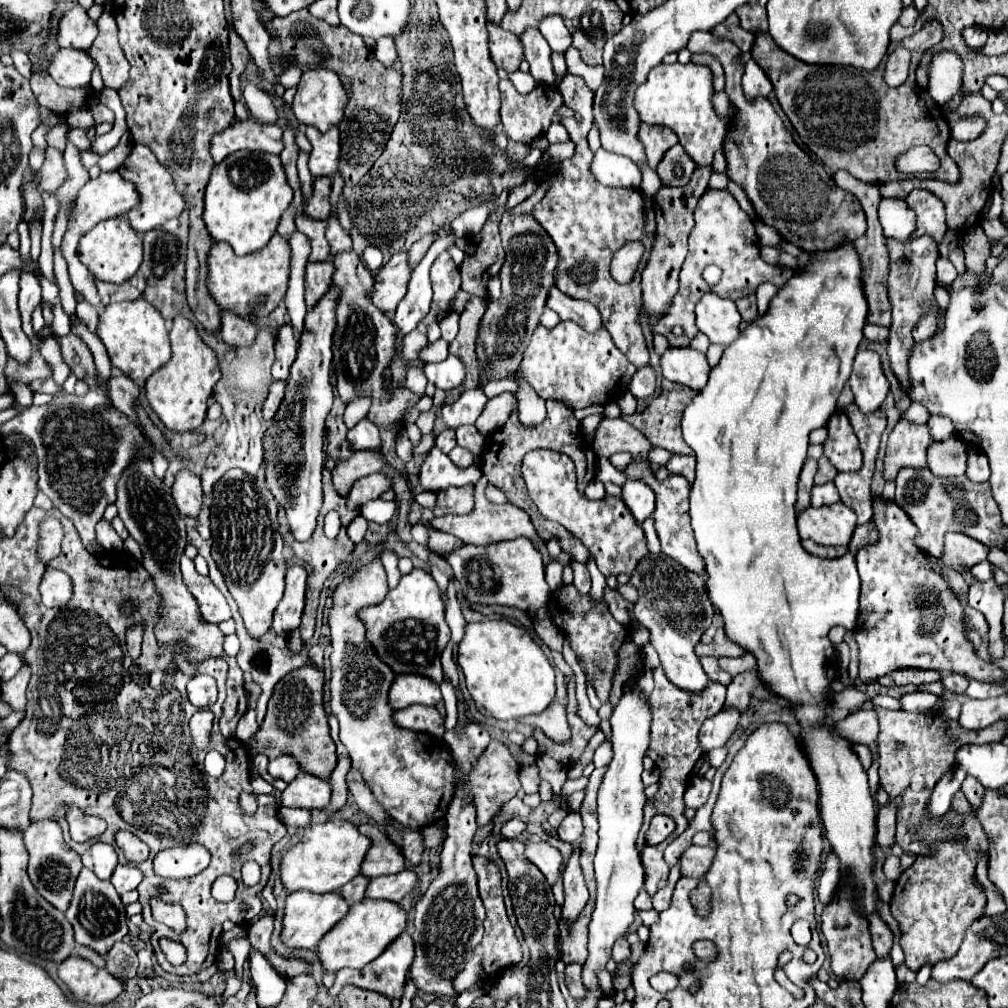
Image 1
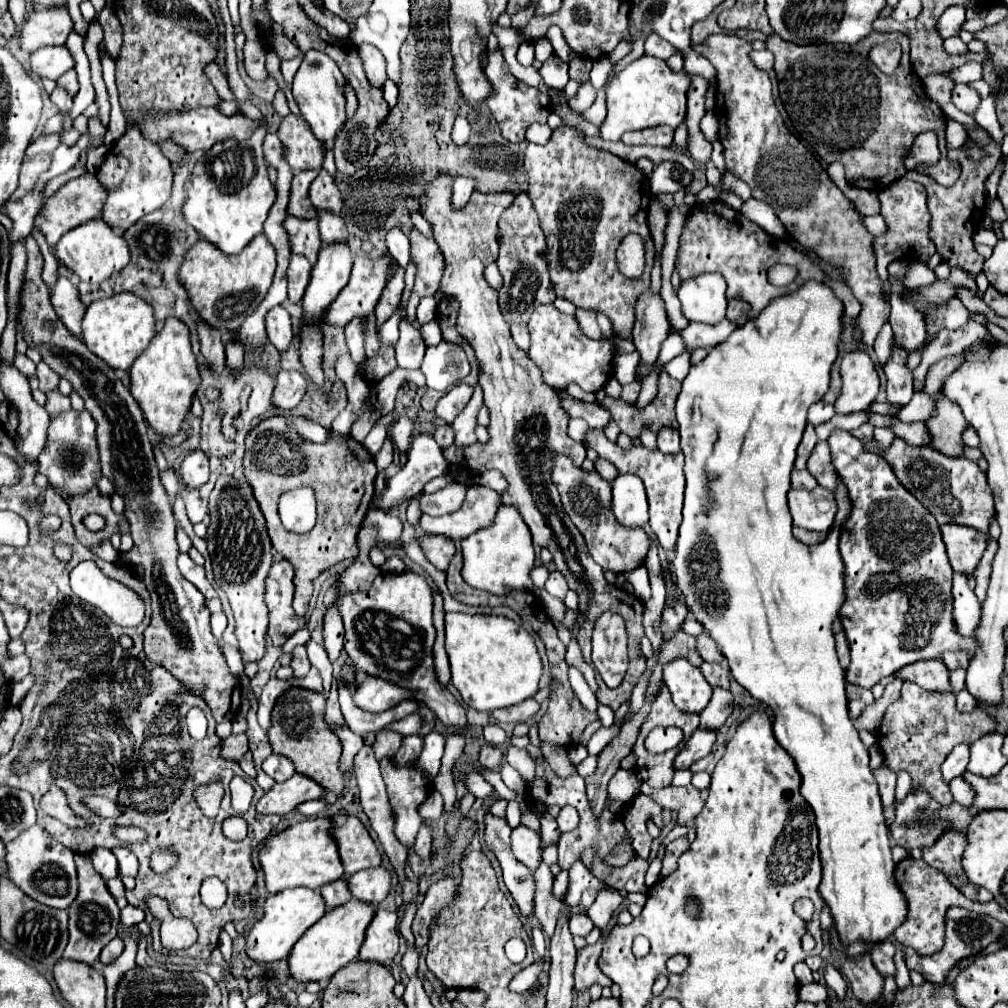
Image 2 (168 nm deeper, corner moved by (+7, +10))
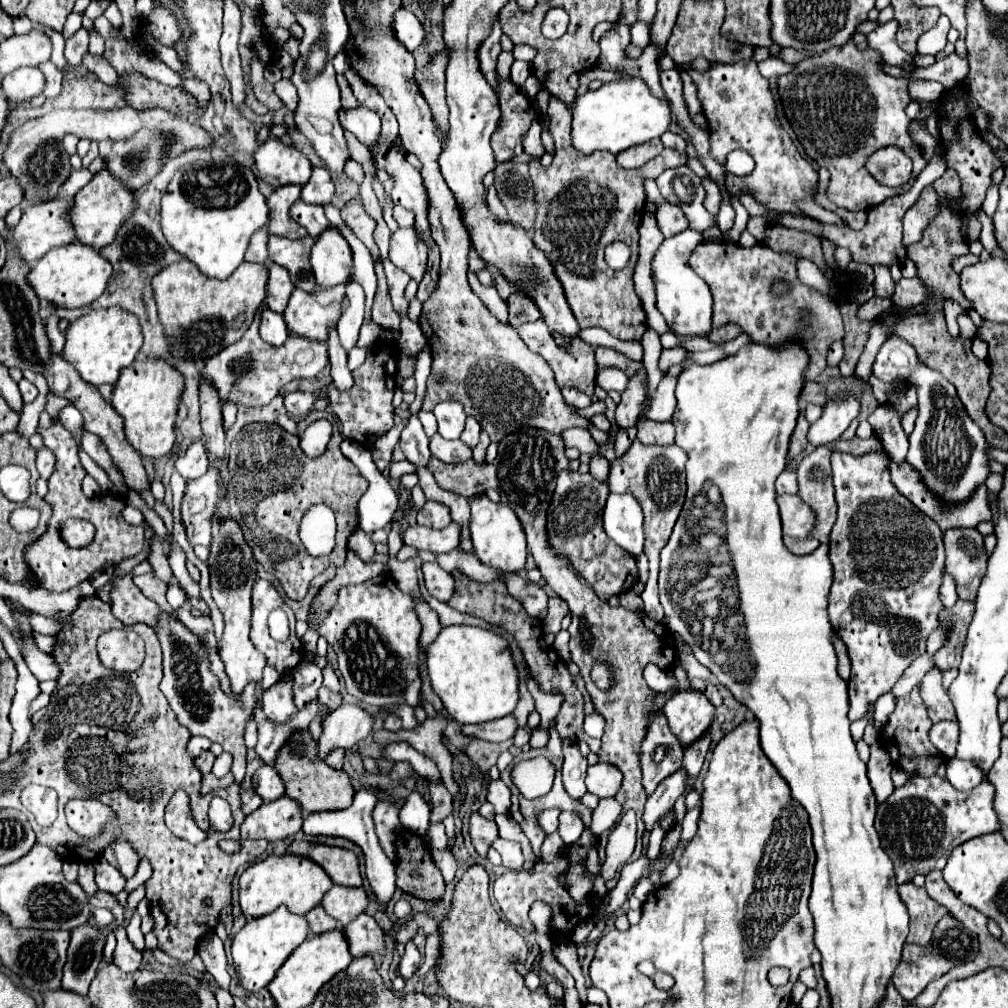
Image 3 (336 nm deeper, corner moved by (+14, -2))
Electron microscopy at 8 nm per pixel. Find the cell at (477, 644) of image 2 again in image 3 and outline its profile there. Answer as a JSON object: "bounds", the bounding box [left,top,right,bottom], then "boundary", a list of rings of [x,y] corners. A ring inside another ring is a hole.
{"bounds":[428,626,518,724],"boundary":[[[446,626],[428,646],[428,678],[448,714],[460,724],[482,724],[514,712],[518,702],[518,670],[508,642],[496,632],[476,626]]]}

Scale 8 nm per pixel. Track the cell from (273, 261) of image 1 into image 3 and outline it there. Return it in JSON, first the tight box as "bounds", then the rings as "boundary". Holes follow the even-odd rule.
{"bounds":[152,258,266,364],"boundary":[[[186,258],[160,270],[152,278],[152,290],[172,358],[202,364],[232,342],[240,340],[252,324],[258,306],[266,298],[266,280],[266,266],[252,262],[242,262],[224,282],[204,278],[196,272],[196,266],[186,262]]]}

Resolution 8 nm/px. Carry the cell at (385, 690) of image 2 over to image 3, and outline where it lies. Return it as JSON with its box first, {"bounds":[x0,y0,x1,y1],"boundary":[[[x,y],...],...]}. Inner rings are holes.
{"bounds":[316,704,374,760],"boundary":[[[342,704],[322,724],[322,734],[316,742],[316,756],[324,760],[334,748],[352,748],[364,740],[374,726],[374,718],[356,704]]]}

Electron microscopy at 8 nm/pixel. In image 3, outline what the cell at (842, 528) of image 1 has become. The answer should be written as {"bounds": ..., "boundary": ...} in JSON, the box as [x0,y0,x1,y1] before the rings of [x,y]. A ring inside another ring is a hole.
{"bounds":[776,494,814,538],"boundary":[[[782,494],[776,498],[782,518],[782,532],[792,538],[808,538],[814,522],[812,510],[800,502],[796,494]]]}

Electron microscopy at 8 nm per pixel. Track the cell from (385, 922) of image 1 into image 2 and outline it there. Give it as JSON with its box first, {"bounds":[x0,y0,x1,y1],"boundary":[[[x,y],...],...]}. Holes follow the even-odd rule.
{"bounds":[289,900,377,982],"boundary":[[[349,900],[343,906],[331,908],[303,938],[293,946],[289,954],[289,970],[297,982],[309,982],[309,980],[319,980],[319,982],[329,982],[329,978],[343,966],[347,966],[351,960],[357,958],[359,948],[365,940],[365,932],[375,918],[377,906],[369,902],[359,902],[359,900]]]}

